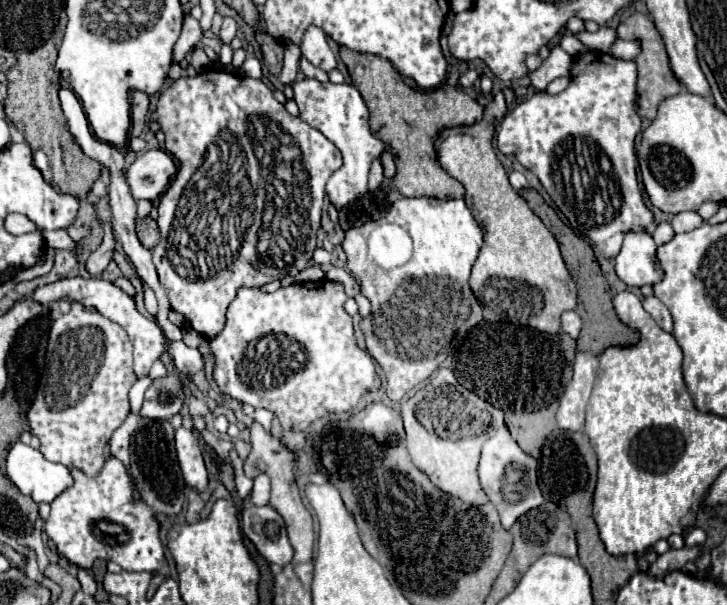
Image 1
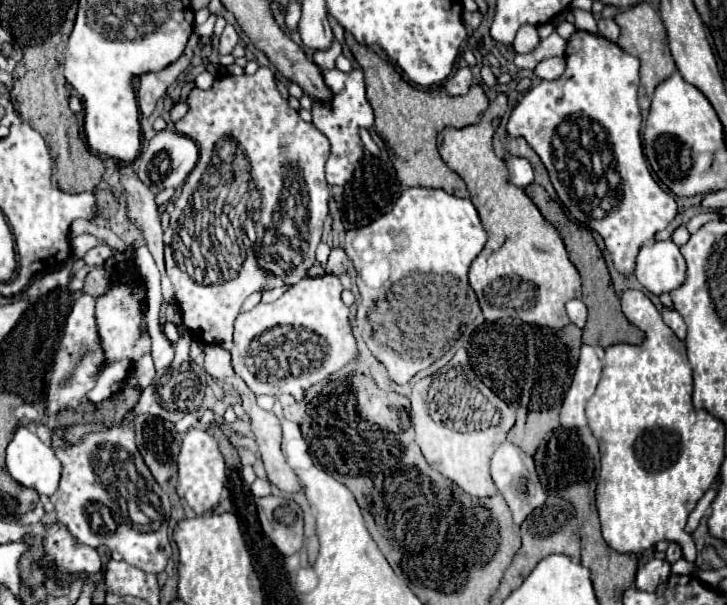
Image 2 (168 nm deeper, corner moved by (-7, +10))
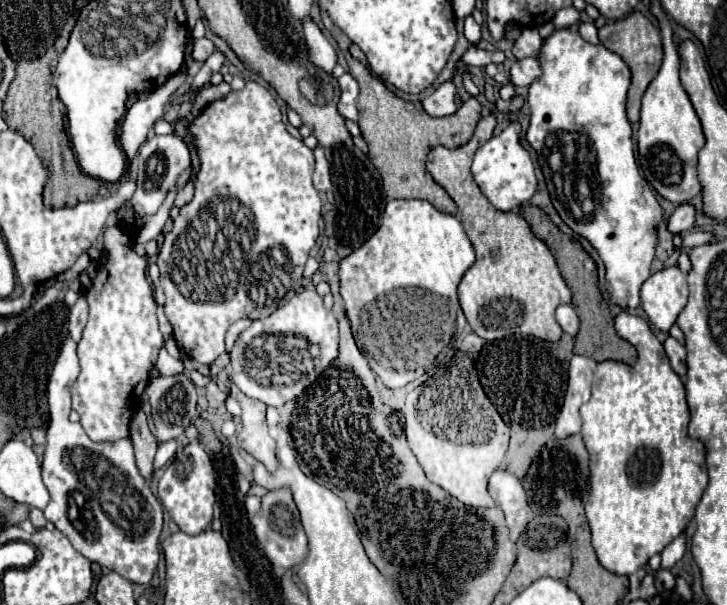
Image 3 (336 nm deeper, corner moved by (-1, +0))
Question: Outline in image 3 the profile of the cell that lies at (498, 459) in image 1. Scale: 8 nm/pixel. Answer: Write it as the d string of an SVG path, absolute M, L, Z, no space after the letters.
M499 468L489 478L489 494L505 514L511 540L517 540L525 526L535 518L535 512L529 508L521 480L513 472Z

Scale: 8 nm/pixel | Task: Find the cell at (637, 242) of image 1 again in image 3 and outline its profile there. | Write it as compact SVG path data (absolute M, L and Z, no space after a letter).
M677 266L651 274L641 286L641 306L649 320L663 332L671 328L687 304L687 280Z

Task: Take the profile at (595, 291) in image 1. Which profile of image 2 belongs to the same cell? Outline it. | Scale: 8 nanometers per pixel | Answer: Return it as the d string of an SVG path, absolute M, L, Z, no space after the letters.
M539 184L527 186L527 188L525 188L525 194L535 202L535 206L537 206L539 212L543 214L543 218L545 218L547 222L551 222L551 224L557 228L557 232L559 232L559 236L563 238L565 248L567 248L567 252L569 252L569 260L575 264L575 268L577 268L579 274L581 274L581 280L583 280L583 298L581 298L581 300L583 300L583 302L587 304L587 308L589 308L589 318L587 318L587 324L585 324L585 328L583 328L583 344L593 344L593 346L599 344L599 346L603 346L603 348L607 348L607 346L611 346L611 344L641 344L643 338L645 338L645 334L643 334L639 328L635 328L635 326L623 316L619 298L617 298L617 294L615 294L615 290L613 290L613 286L611 286L611 276L609 276L607 264L605 264L603 254L601 254L597 242L593 240L591 232L589 232L587 228L577 226L575 222L571 222L571 220L565 216L563 208L561 208L555 200L551 200L549 194L547 194Z

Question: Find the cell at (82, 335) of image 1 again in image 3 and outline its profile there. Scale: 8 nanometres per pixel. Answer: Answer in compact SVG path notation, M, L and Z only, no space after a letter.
M79 294L79 300L75 302L75 306L69 312L69 334L75 342L81 340L81 332L83 332L83 326L87 322L87 312L89 312L87 300L83 294Z

